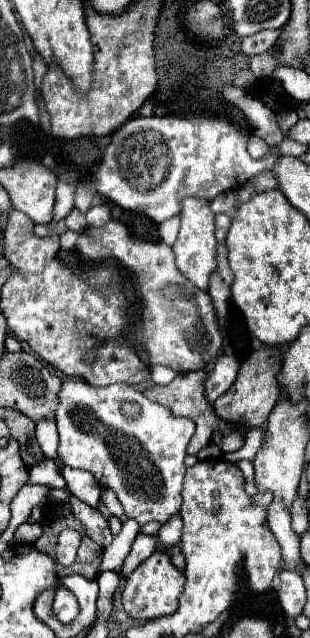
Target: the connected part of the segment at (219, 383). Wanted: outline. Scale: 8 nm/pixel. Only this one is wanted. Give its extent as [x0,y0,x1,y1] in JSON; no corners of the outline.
[206,354,240,402]

